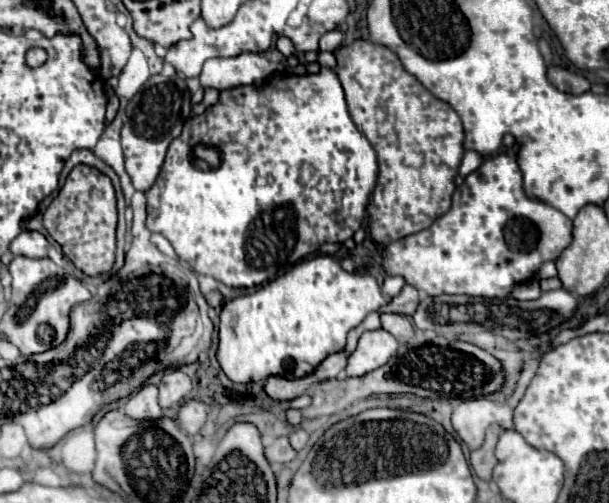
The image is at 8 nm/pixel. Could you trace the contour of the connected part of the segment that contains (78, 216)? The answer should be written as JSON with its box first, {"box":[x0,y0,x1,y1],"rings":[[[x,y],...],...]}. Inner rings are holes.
{"box":[44,165,116,275],"rings":[[[76,165],[68,175],[60,195],[44,213],[44,227],[50,237],[62,247],[64,255],[84,273],[98,275],[114,265],[116,251],[116,195],[110,179],[98,169]]]}

